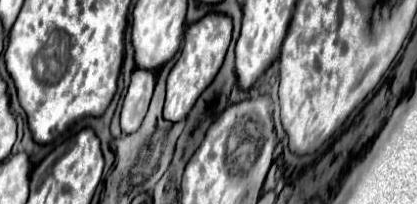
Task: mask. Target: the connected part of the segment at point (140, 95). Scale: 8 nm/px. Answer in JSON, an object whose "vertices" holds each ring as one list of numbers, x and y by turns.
{"vertices":[[143,68,133,70,131,82,123,100,123,108,121,108,121,130,125,134,131,134,141,126,141,120,147,112,147,106,153,94,153,86,155,86,153,70,143,70]]}

